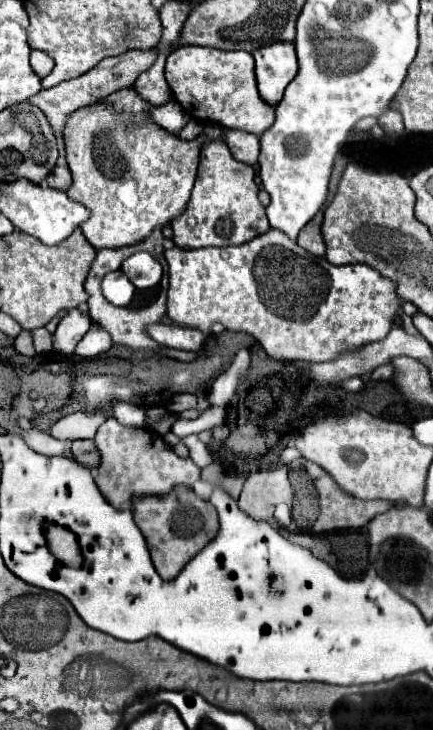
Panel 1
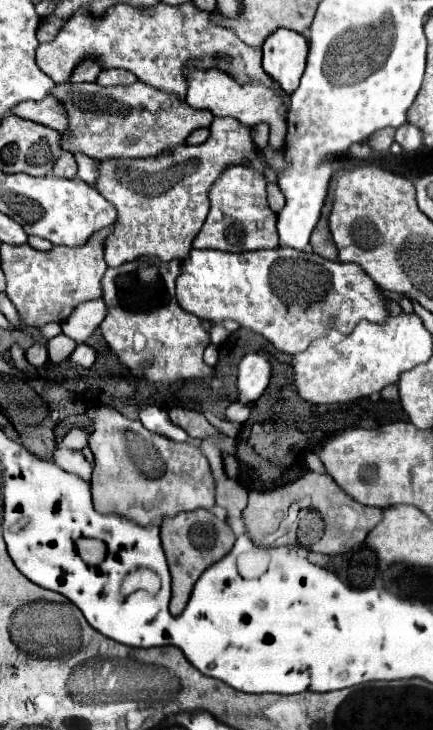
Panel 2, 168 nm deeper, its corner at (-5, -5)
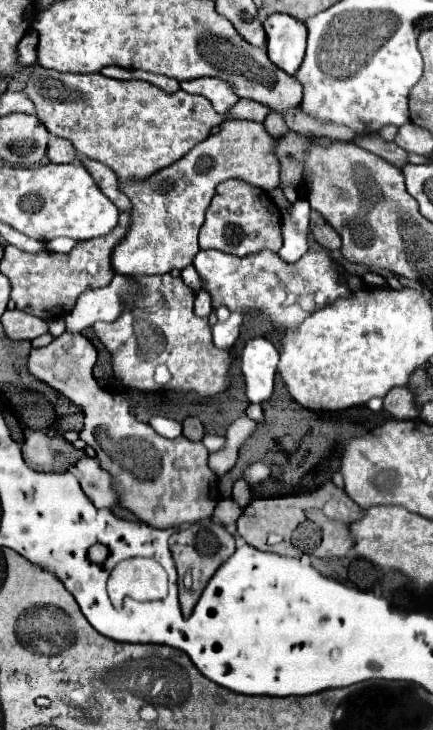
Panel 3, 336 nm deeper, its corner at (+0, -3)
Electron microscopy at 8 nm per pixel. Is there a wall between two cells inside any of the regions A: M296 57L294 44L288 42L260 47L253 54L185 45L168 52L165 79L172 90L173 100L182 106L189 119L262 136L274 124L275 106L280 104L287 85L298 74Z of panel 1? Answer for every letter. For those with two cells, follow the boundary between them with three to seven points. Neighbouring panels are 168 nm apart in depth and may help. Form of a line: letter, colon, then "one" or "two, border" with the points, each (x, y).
A: two, border (253, 54), (254, 74), (259, 96), (265, 102), (274, 106)

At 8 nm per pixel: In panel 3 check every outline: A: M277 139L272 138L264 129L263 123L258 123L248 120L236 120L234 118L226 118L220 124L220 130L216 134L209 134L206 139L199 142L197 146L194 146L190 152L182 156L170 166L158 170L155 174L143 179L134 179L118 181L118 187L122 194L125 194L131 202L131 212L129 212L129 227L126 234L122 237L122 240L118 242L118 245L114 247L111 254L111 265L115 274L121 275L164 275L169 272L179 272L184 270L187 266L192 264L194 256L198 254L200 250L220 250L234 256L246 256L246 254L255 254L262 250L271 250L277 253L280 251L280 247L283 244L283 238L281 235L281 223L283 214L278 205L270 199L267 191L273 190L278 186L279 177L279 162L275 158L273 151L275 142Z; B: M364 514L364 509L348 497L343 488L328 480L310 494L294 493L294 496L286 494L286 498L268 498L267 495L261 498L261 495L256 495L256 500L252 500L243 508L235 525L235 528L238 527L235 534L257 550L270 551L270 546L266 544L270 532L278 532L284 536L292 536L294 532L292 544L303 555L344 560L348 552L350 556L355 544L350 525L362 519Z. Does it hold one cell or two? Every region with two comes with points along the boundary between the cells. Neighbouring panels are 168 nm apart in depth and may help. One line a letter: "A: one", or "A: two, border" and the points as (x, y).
A: two, border (266, 191), (239, 177), (225, 179), (215, 189), (204, 212), (198, 231), (201, 249)
B: one

